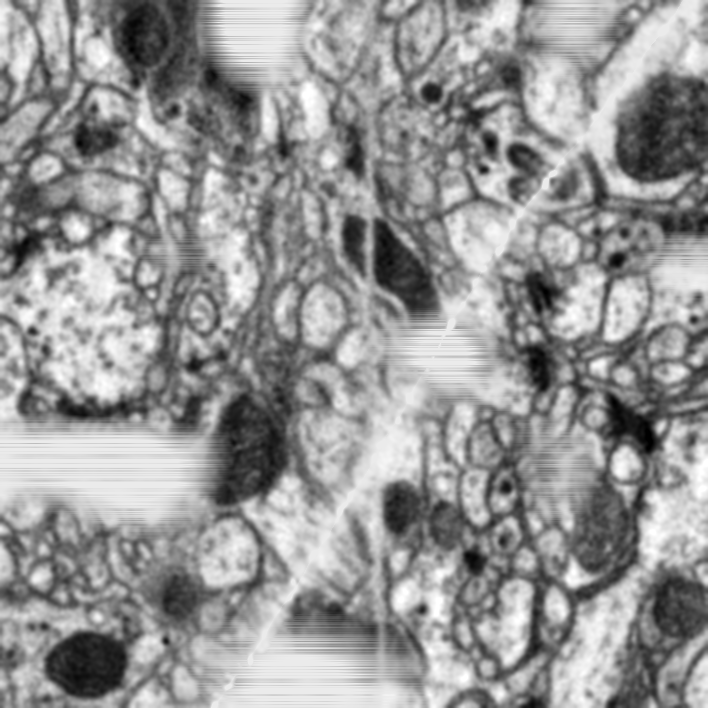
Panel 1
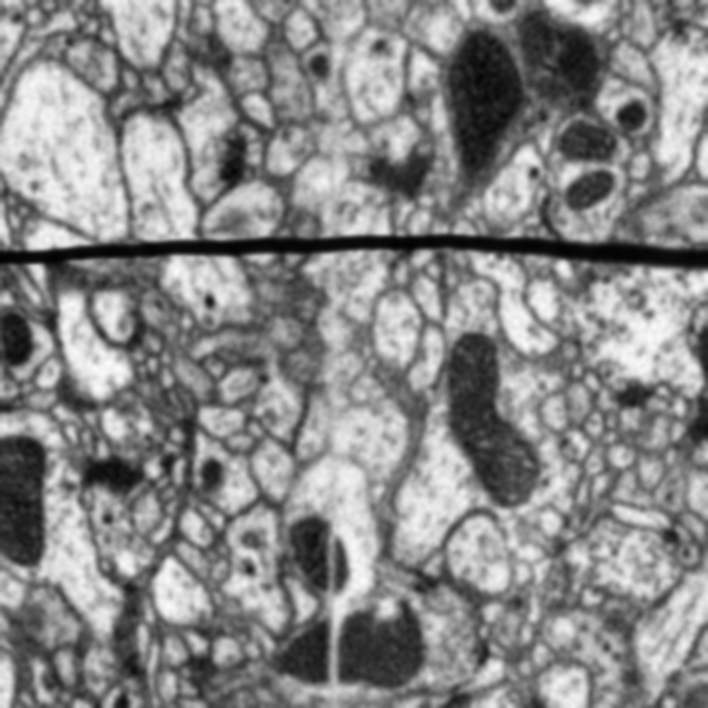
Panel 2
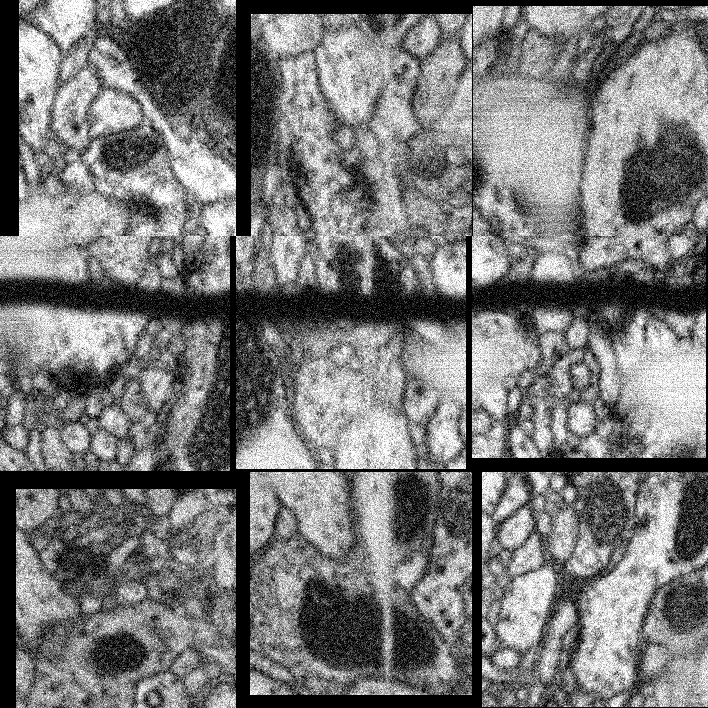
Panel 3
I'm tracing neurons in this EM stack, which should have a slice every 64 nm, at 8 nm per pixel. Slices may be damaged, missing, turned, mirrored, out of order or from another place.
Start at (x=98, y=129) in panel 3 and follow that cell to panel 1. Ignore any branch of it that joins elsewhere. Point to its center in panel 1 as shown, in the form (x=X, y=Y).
(x=106, y=105)

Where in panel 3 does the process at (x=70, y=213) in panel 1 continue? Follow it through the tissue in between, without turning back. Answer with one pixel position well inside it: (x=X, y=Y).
(x=72, y=266)

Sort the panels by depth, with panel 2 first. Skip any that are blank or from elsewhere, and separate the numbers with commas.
2, 3, 1

